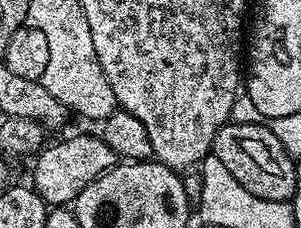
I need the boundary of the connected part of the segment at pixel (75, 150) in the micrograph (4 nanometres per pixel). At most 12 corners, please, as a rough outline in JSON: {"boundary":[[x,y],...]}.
{"boundary":[[95,133],[45,145],[31,185],[52,208],[118,165]]}

